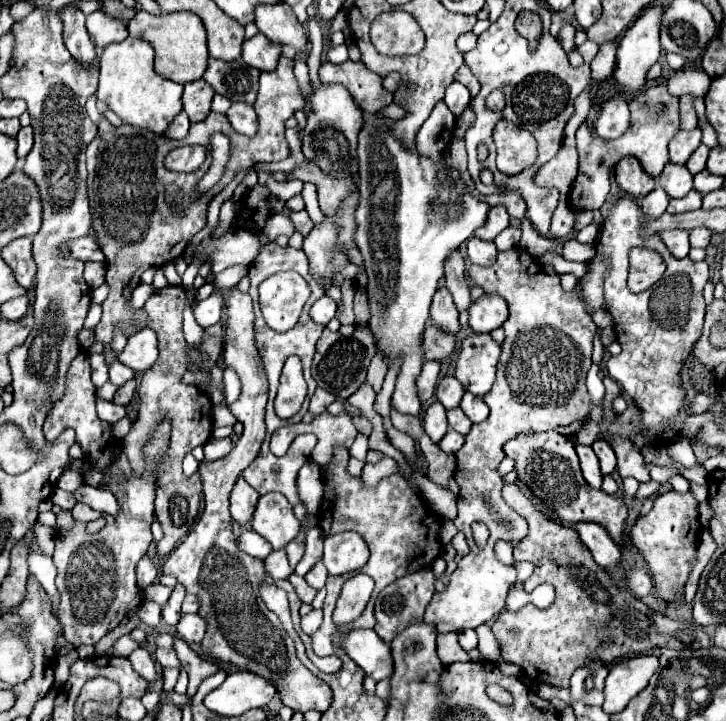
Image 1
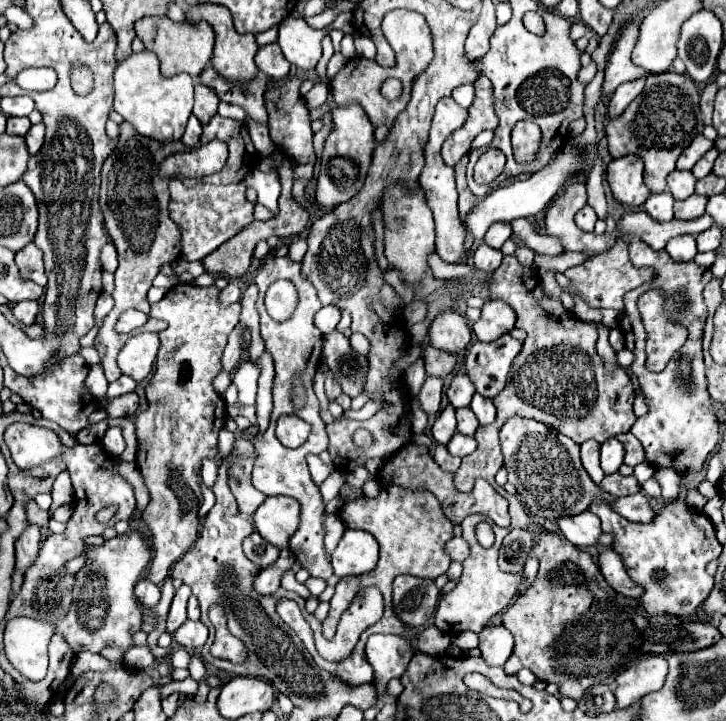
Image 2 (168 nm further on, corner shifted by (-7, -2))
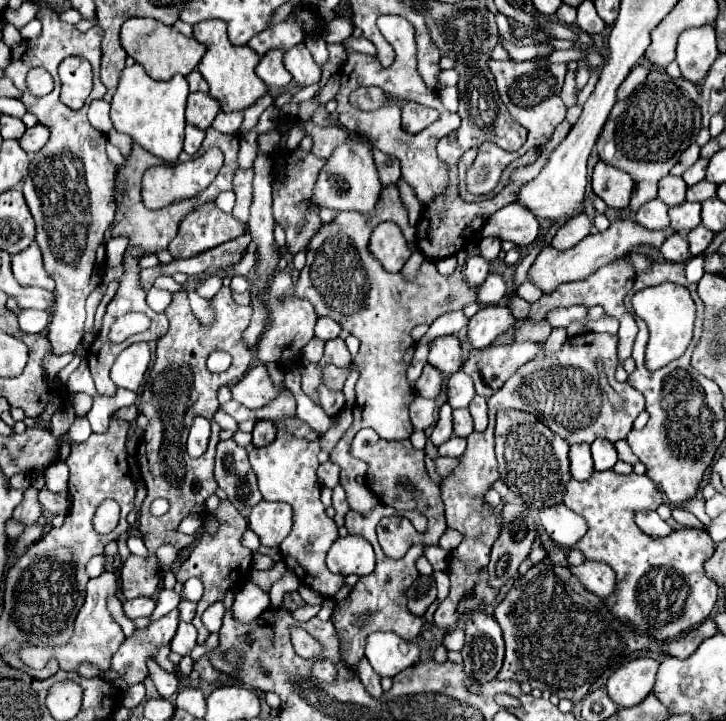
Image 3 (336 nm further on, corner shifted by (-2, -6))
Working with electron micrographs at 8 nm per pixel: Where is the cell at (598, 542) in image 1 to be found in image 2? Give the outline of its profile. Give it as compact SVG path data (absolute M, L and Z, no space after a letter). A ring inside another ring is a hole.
M581 512L577 516L567 516L557 520L561 534L575 544L577 548L591 548L599 542L601 532L601 520L593 512Z

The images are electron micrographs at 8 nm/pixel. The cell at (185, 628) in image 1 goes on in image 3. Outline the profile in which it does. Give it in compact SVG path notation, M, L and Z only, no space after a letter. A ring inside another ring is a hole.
M180 622L178 626L178 632L170 644L172 652L180 654L180 656L186 656L192 652L192 648L196 646L196 628L194 624L186 624L186 622Z

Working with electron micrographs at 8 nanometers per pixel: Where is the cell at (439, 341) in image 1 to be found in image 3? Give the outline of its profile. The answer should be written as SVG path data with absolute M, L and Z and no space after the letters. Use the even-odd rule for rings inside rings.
M426 364L426 366L424 366L424 372L422 372L422 376L416 380L414 388L416 388L416 394L418 394L418 396L436 398L436 396L442 392L442 374L440 374L434 366Z

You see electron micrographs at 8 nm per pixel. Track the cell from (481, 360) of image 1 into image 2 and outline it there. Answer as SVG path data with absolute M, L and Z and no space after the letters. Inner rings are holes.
M503 334L501 338L487 344L475 342L469 348L465 366L471 382L475 384L475 390L481 396L493 398L505 388L511 362L519 350L521 342L513 340L509 334Z

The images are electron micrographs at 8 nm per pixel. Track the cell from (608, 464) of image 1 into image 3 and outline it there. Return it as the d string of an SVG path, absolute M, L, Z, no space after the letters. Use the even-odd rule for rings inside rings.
M598 438L592 442L592 460L594 460L594 470L610 470L616 462L616 448L612 442Z

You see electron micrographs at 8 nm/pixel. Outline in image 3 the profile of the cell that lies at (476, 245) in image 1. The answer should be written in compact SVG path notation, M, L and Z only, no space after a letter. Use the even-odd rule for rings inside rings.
M472 256L472 258L468 258L468 262L466 262L466 266L464 266L464 278L466 278L466 282L468 282L470 286L474 286L474 288L478 288L478 286L486 280L488 272L490 272L490 262L484 260L482 256Z

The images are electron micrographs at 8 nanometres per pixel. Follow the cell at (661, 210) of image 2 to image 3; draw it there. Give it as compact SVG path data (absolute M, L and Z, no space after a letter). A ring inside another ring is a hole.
M654 198L650 202L646 202L634 216L636 224L640 224L642 228L648 228L648 230L666 230L670 226L670 220L668 220L668 206Z

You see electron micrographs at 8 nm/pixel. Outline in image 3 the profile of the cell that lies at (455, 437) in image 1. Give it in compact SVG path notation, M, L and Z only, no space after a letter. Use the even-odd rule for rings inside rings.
M452 436L448 442L444 442L438 452L440 456L462 456L466 450L466 438L458 438L458 436Z

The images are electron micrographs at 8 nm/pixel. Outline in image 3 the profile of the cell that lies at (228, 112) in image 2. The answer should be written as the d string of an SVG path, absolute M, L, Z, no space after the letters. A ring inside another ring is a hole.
M218 112L218 116L212 122L212 128L224 134L238 134L240 132L240 124L242 124L244 114L242 112Z

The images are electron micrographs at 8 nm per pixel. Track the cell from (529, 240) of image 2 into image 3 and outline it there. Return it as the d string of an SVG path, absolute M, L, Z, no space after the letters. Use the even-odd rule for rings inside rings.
M512 202L498 212L494 212L484 224L484 236L494 236L500 240L510 240L516 246L530 246L538 238L536 216L522 208L522 204Z

